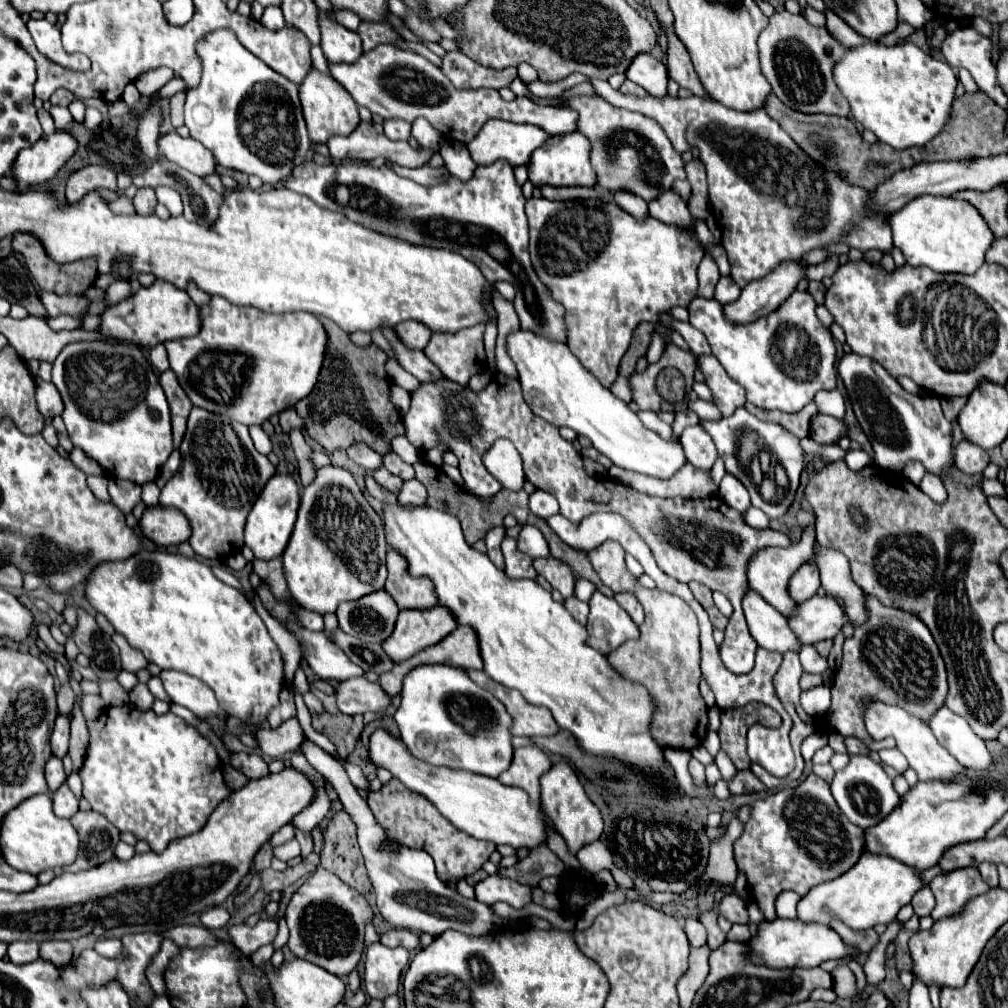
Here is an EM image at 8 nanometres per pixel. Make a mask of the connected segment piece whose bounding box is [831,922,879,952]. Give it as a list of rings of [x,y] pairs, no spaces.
[[[833,922],[831,928],[845,940],[845,944],[857,948],[857,952],[871,952],[879,944],[879,936],[875,930],[865,930],[865,932],[851,930],[841,922]]]

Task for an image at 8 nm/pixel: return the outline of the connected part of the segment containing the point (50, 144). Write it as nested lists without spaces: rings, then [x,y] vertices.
[[[57,130],[33,146],[23,148],[13,162],[11,176],[21,190],[45,184],[47,180],[55,178],[59,168],[73,156],[75,150],[77,140],[71,134]]]

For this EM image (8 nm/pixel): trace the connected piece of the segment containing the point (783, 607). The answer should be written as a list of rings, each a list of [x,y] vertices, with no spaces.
[[[809,528],[809,532],[793,546],[789,548],[761,548],[761,552],[755,552],[751,558],[749,558],[749,564],[747,564],[747,580],[749,580],[749,586],[759,592],[773,608],[777,608],[783,616],[789,616],[795,608],[793,600],[787,596],[787,582],[789,578],[793,576],[793,572],[803,564],[807,562],[807,558],[815,552],[815,528]]]

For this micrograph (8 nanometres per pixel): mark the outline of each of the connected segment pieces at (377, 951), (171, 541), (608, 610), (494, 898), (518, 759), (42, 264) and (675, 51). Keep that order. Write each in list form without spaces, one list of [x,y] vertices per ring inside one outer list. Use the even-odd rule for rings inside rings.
[[[373,944],[365,954],[365,992],[369,998],[385,1000],[399,992],[401,972],[409,962],[407,948],[387,948],[383,944]]]
[[[159,504],[145,508],[139,520],[139,530],[157,546],[181,544],[191,534],[189,520],[183,516],[183,512],[175,508],[163,508]]]
[[[593,592],[589,600],[589,618],[587,618],[587,632],[589,644],[601,652],[609,654],[625,640],[639,638],[639,628],[629,620],[629,614],[609,596],[603,592]]]
[[[491,874],[485,880],[475,884],[477,900],[483,902],[483,904],[489,904],[489,906],[495,904],[495,902],[507,902],[509,906],[521,910],[523,906],[533,902],[531,892],[533,892],[531,886],[519,884],[511,878],[499,876],[499,874]]]
[[[537,746],[515,748],[513,762],[509,770],[505,770],[499,776],[499,782],[525,790],[529,794],[529,800],[537,804],[539,802],[539,778],[549,768],[551,768],[551,760],[541,748]]]
[[[25,232],[15,234],[15,238],[13,238],[13,252],[25,256],[25,264],[27,264],[31,276],[37,280],[39,288],[45,290],[45,292],[79,294],[79,292],[85,292],[97,278],[97,260],[95,258],[69,262],[69,264],[57,264],[55,260],[49,260],[49,254],[41,246],[41,240],[37,240],[37,236],[31,236],[31,234],[25,234]]]
[[[661,24],[661,32],[667,36],[667,68],[669,68],[669,78],[675,80],[681,88],[689,88],[695,96],[707,96],[689,58],[687,48],[681,44],[673,28],[665,28]]]

